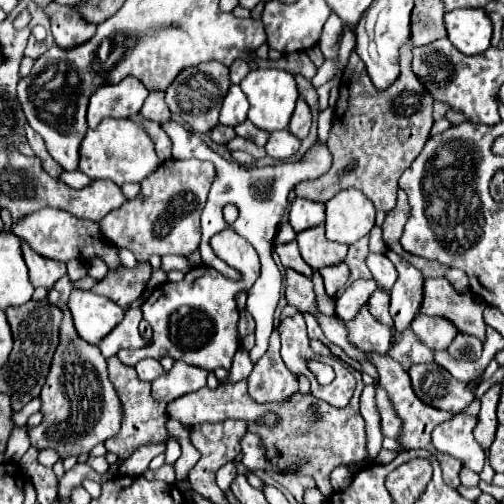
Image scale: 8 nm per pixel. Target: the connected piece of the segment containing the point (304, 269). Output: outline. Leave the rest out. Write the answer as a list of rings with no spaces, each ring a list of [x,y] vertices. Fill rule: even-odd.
[[[287,243],[287,245],[275,245],[274,251],[277,251],[283,267],[289,267],[289,269],[295,269],[297,273],[305,275],[305,277],[311,277],[313,275],[313,269],[303,261],[299,249],[297,249],[297,243]]]

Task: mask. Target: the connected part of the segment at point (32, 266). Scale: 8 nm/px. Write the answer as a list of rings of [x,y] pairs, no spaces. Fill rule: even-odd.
[[[23,243],[21,247],[23,247],[25,263],[29,267],[29,279],[31,279],[33,287],[51,289],[63,275],[67,275],[65,263],[55,263],[51,259],[43,259],[41,255],[33,255],[33,251],[27,247],[27,243]]]

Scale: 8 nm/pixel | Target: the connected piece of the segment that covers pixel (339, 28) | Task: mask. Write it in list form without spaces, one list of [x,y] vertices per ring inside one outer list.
[[[333,13],[327,19],[327,23],[323,27],[323,33],[321,33],[321,39],[319,39],[319,47],[325,55],[325,59],[335,59],[337,57],[341,35],[343,35],[343,21]]]

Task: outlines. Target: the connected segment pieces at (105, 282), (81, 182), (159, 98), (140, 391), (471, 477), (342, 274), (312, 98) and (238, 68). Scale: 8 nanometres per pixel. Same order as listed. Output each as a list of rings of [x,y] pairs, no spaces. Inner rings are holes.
[[[137,263],[135,269],[123,267],[123,271],[109,271],[107,277],[103,277],[91,291],[109,297],[127,311],[129,305],[137,301],[145,291],[149,277],[151,277],[151,265]]]
[[[63,171],[61,175],[59,175],[59,179],[65,183],[65,185],[69,185],[69,187],[85,187],[85,185],[89,185],[93,179],[89,179],[85,173],[81,173],[81,171],[73,171],[73,173],[67,173],[67,171]]]
[[[149,93],[149,97],[145,99],[145,103],[143,103],[143,107],[141,107],[141,115],[145,117],[145,119],[149,119],[149,121],[155,121],[155,123],[165,123],[165,121],[169,121],[171,119],[171,113],[169,113],[169,109],[167,109],[167,105],[165,105],[165,93]]]
[[[111,357],[107,359],[109,365],[109,379],[121,399],[121,407],[123,407],[123,421],[121,421],[121,429],[115,437],[105,441],[107,451],[115,453],[121,461],[127,459],[127,455],[131,455],[131,451],[135,451],[135,447],[143,445],[143,443],[159,443],[165,441],[165,403],[163,401],[155,401],[151,397],[151,383],[145,383],[137,377],[135,367],[123,365],[119,361],[119,357]]]
[[[467,468],[461,469],[459,479],[461,479],[461,485],[465,485],[465,487],[478,486],[480,481],[479,475]]]
[[[339,263],[335,267],[323,267],[323,271],[319,271],[325,279],[325,291],[327,295],[337,295],[339,289],[343,289],[347,285],[349,279],[349,267],[345,263]]]
[[[297,75],[295,81],[297,81],[297,91],[299,91],[299,95],[307,101],[307,105],[309,105],[311,109],[317,109],[317,91],[315,91],[315,87],[311,85],[311,81],[303,79],[301,75]]]
[[[237,61],[237,63],[231,65],[229,69],[231,69],[231,83],[241,83],[241,79],[249,73],[247,63],[243,63],[243,61]]]

